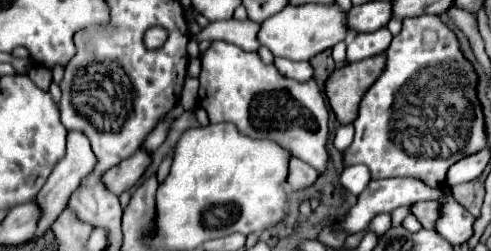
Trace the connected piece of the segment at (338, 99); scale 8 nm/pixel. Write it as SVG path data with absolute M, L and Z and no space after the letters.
M384 56L366 58L334 70L324 86L330 108L338 124L352 124L358 116L358 106L368 88L376 82L384 68Z

